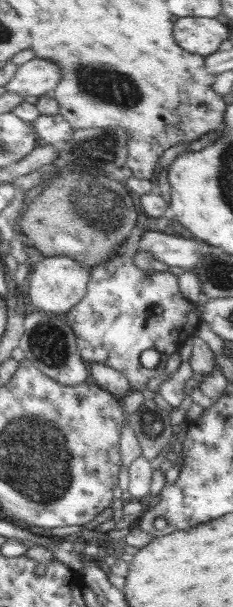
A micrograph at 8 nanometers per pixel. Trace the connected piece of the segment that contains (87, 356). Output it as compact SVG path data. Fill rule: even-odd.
M120 255L92 267L86 295L63 317L73 329L78 353L85 363L110 365L138 392L147 389L149 379L165 373L170 355L195 335L201 323L196 302L180 293L178 276L168 271L142 271L132 263L132 255ZM146 349L160 353L159 365L154 369L140 364L140 353Z

